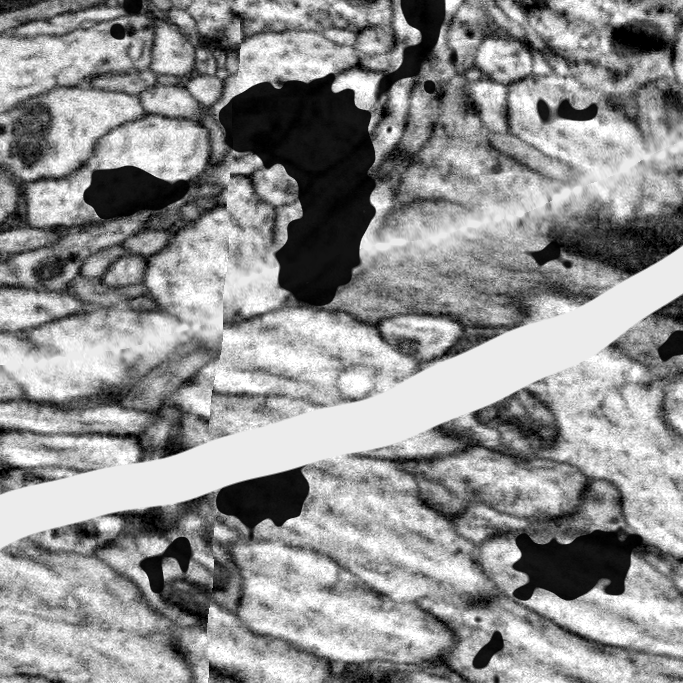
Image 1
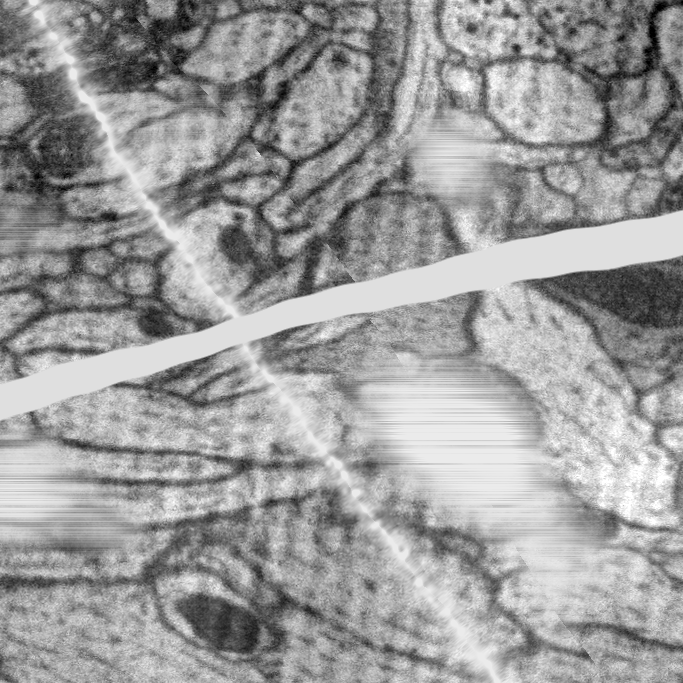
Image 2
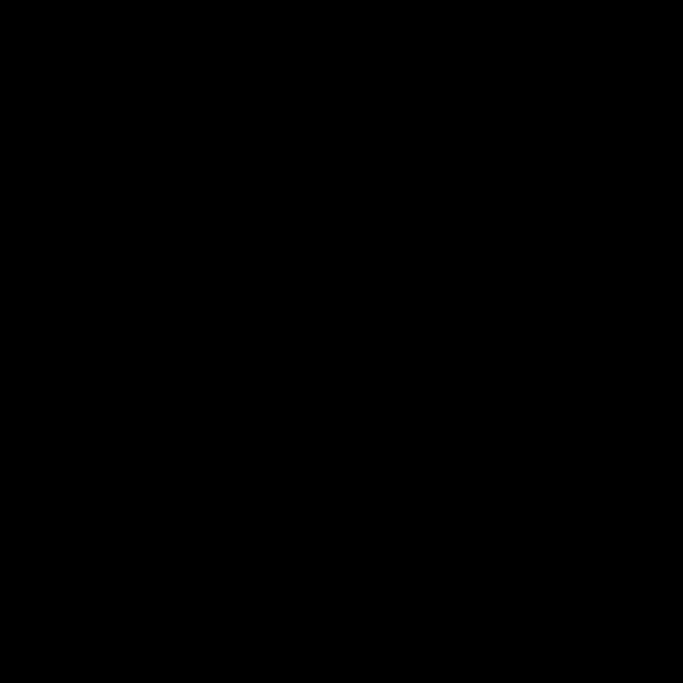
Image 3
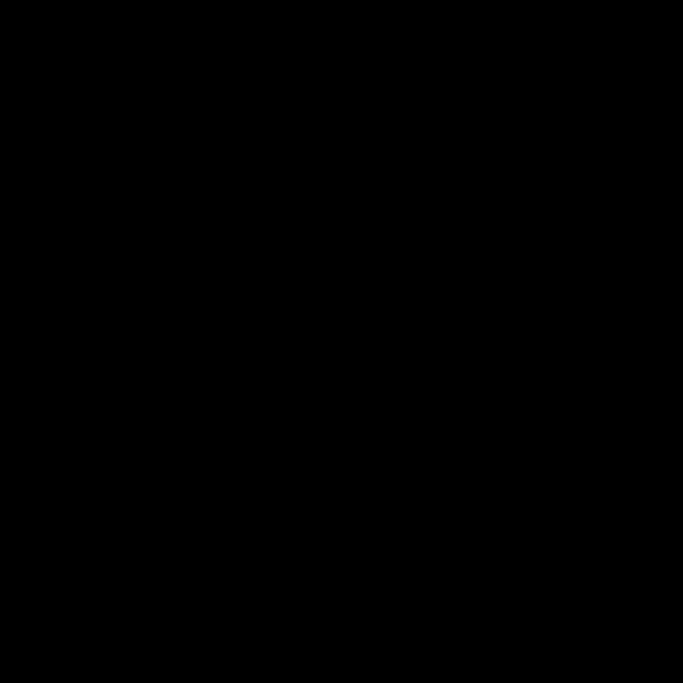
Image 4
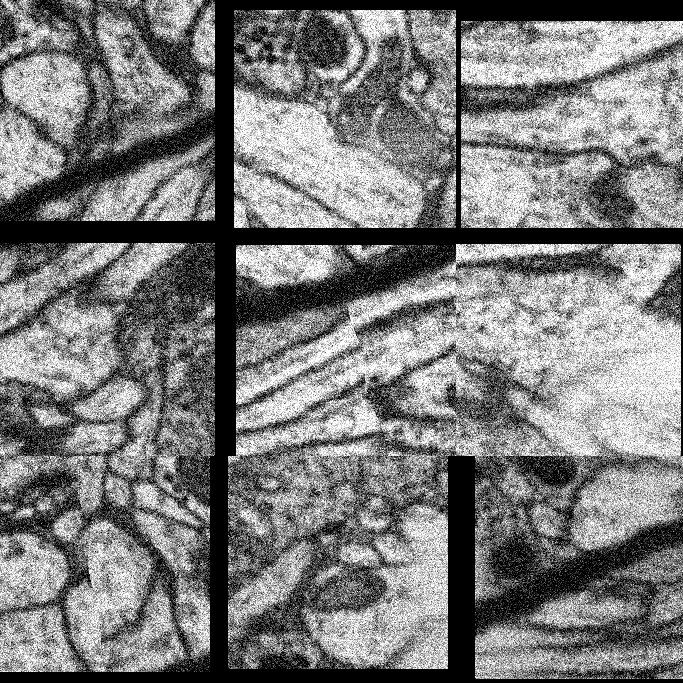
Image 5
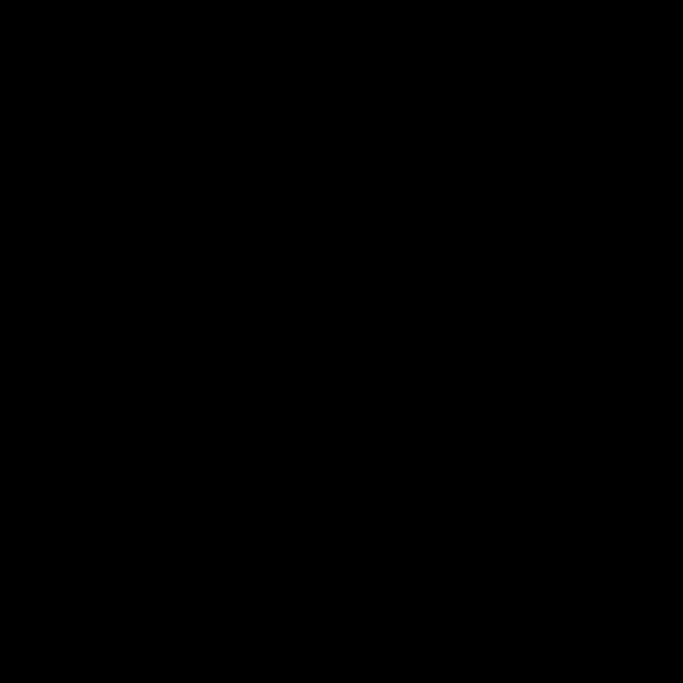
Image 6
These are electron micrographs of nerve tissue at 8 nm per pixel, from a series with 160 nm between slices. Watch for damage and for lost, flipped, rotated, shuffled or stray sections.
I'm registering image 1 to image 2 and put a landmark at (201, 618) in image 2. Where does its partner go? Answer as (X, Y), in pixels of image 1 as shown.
(194, 605)

